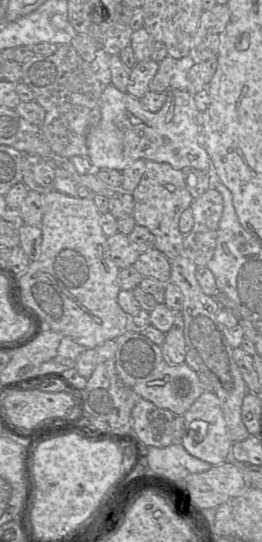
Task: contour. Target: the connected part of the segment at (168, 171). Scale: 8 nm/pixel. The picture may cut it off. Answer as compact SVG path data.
M146 161L144 174L131 192L134 199L132 216L136 224L147 228L155 237L155 248L170 260L181 255L184 236L179 230L182 213L189 209L194 198L186 188L184 173L167 163Z

